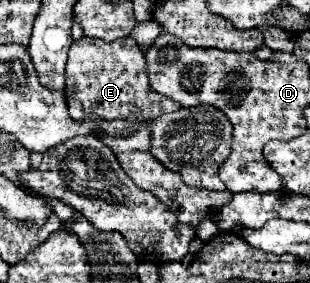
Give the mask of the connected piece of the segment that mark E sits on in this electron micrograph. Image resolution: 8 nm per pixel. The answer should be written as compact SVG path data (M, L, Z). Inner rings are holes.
M82 38L80 42L74 42L72 48L74 50L68 52L64 94L68 100L68 112L74 120L82 120L86 114L98 114L102 118L142 114L144 118L154 118L166 112L176 112L180 108L180 104L156 94L148 86L146 62L134 42L122 38L114 42Z

